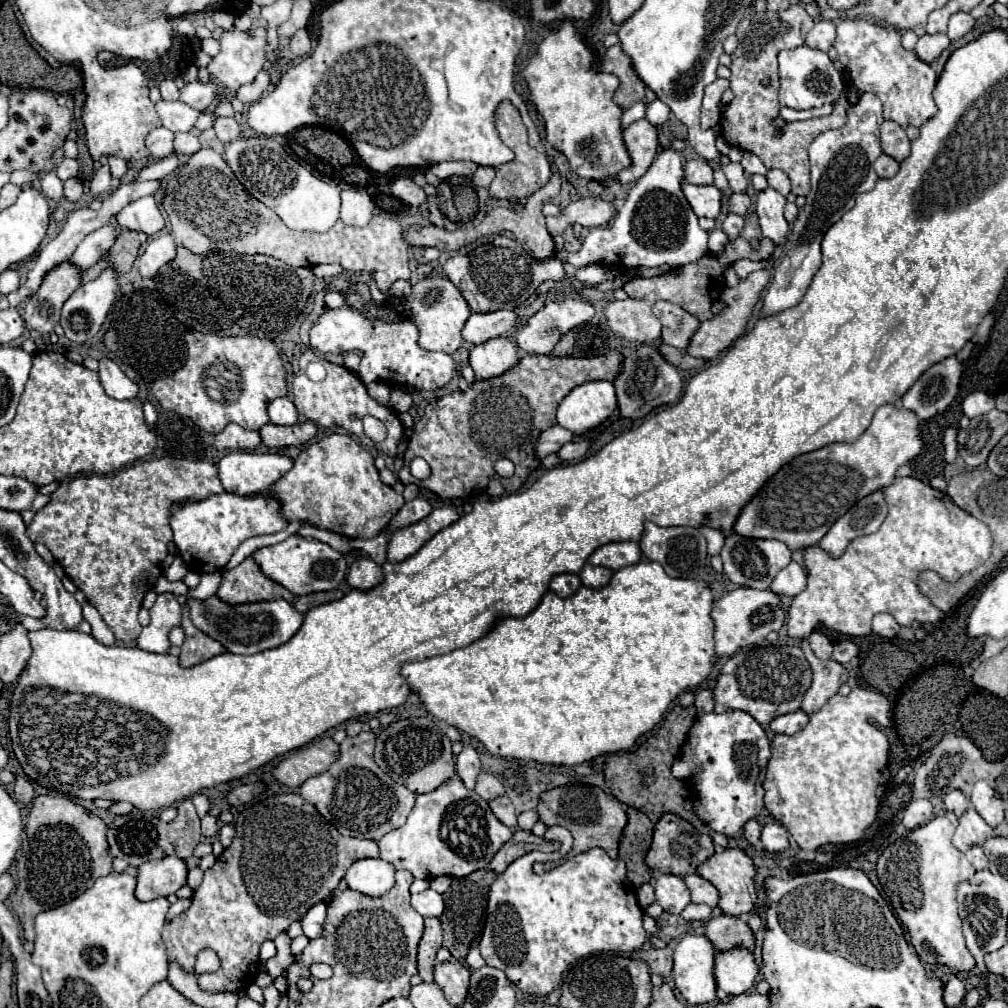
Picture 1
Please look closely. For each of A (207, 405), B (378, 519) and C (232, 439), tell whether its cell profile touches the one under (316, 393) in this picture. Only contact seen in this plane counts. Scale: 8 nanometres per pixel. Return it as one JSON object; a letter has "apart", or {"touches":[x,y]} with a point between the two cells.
{"A":{"touches":[288,384]},"B":{"touches":[358,440]},"C":"apart"}

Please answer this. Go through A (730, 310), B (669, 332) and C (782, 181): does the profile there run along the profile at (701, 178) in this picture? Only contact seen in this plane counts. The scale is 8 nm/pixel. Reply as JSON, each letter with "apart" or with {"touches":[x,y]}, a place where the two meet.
{"A":"apart","B":"apart","C":"apart"}

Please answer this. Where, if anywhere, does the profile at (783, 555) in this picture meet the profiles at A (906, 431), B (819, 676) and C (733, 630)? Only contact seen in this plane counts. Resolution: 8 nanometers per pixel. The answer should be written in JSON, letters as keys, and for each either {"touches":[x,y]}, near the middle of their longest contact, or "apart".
{"A":{"touches":[763,539]},"B":"apart","C":{"touches":[751,587]}}

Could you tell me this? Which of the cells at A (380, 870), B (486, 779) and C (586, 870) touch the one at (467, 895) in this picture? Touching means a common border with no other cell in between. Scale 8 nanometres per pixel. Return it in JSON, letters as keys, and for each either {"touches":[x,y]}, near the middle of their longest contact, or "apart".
{"A":"apart","B":"apart","C":{"touches":[486,909]}}

